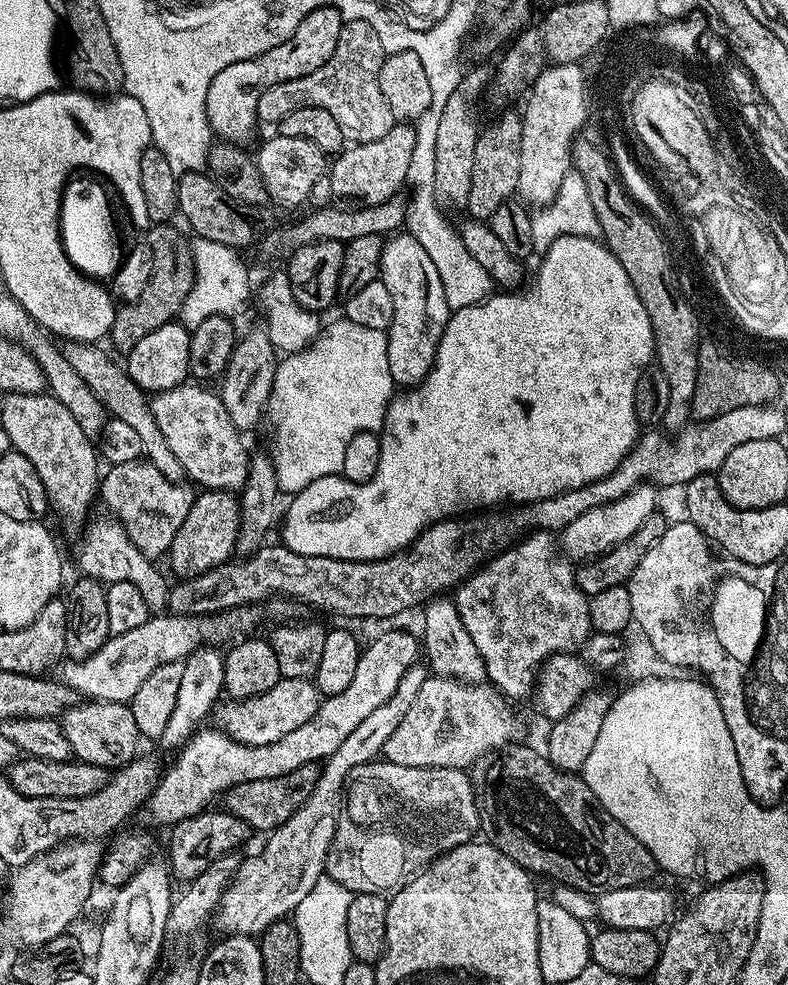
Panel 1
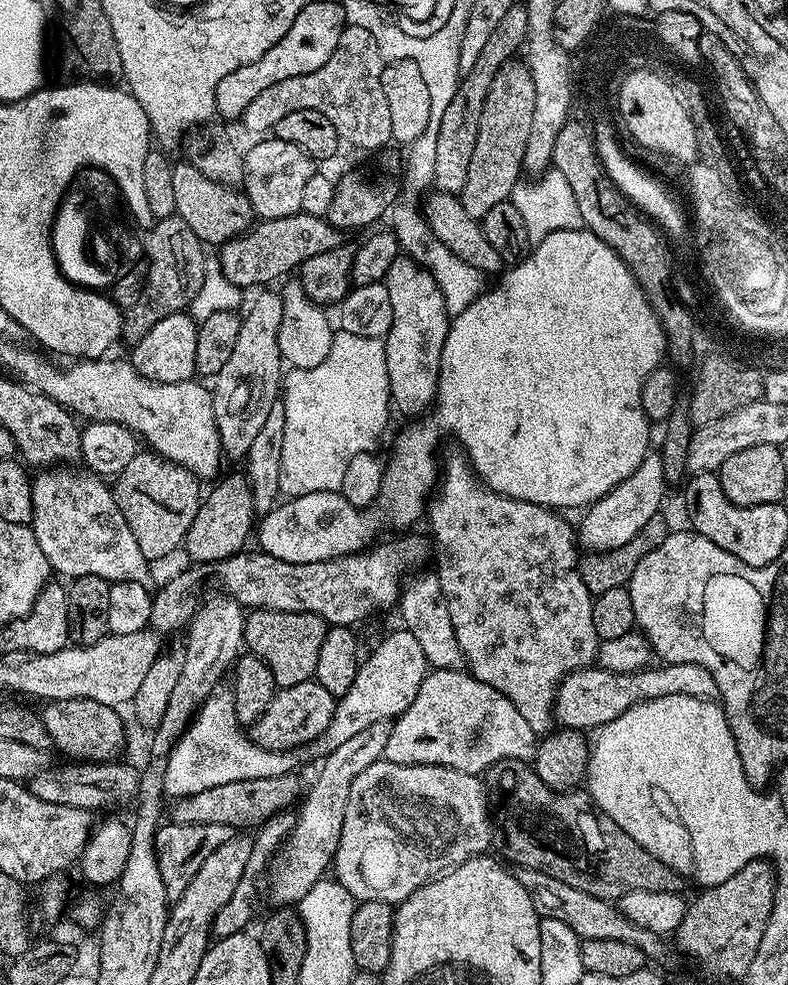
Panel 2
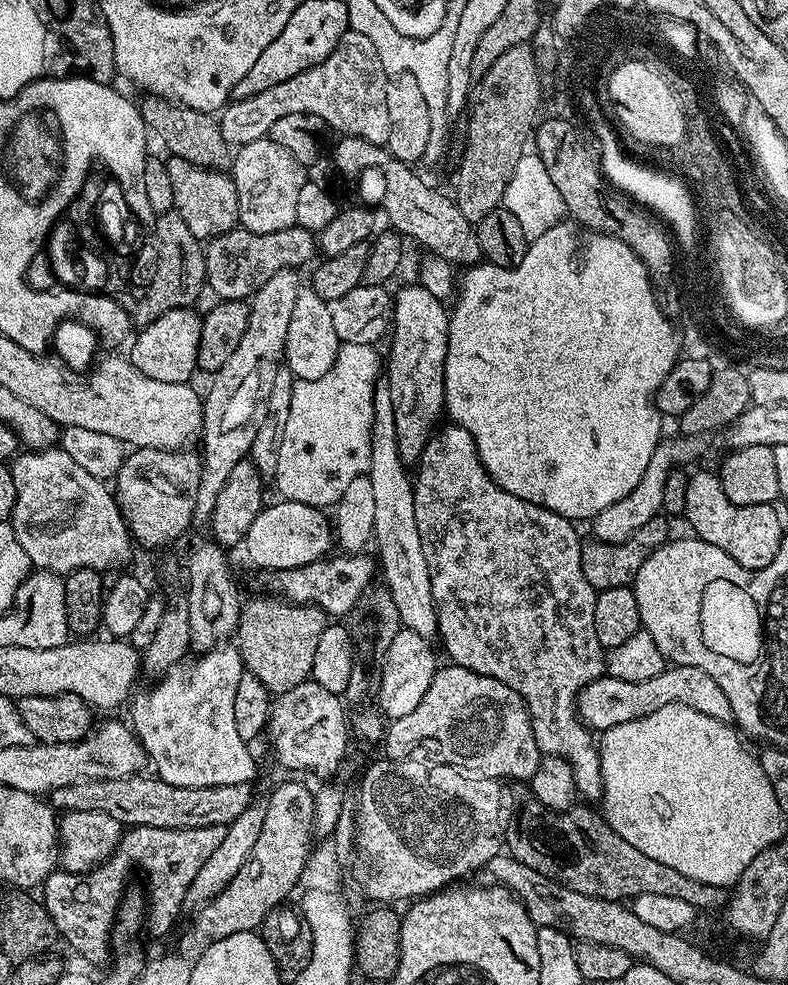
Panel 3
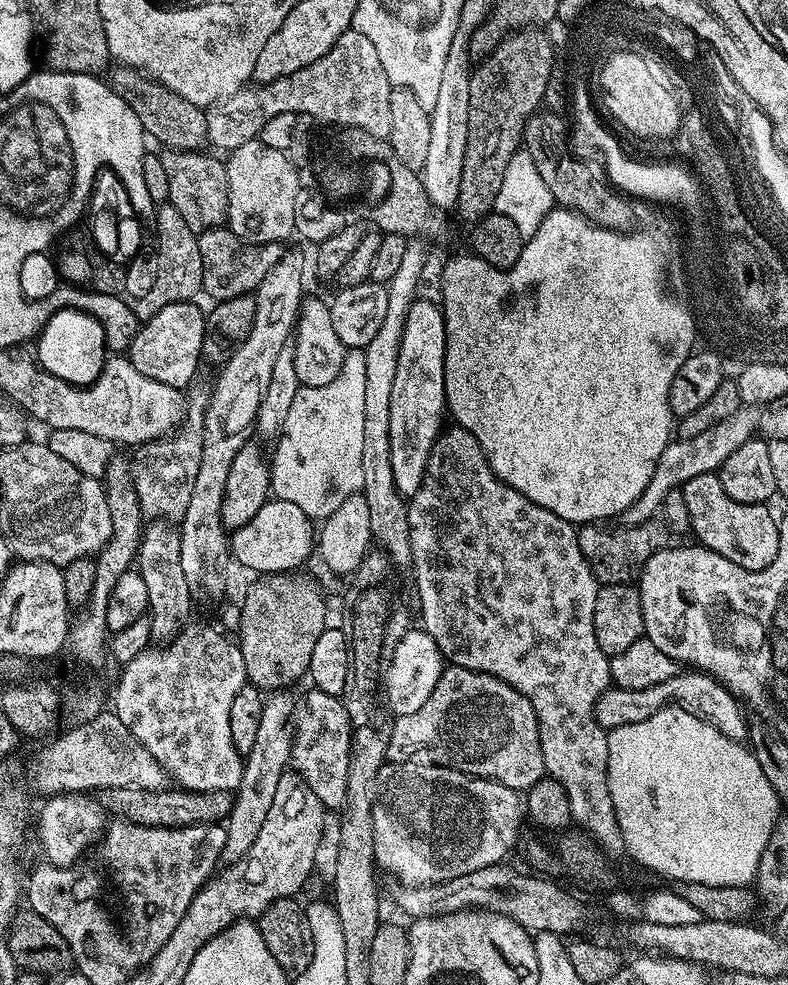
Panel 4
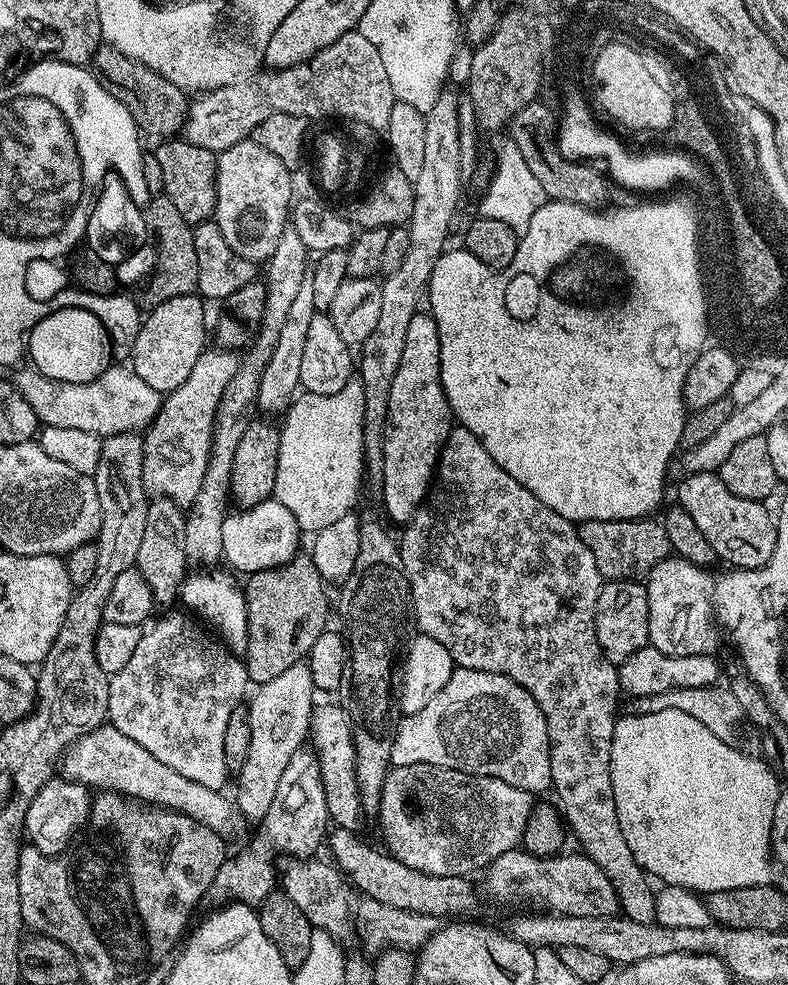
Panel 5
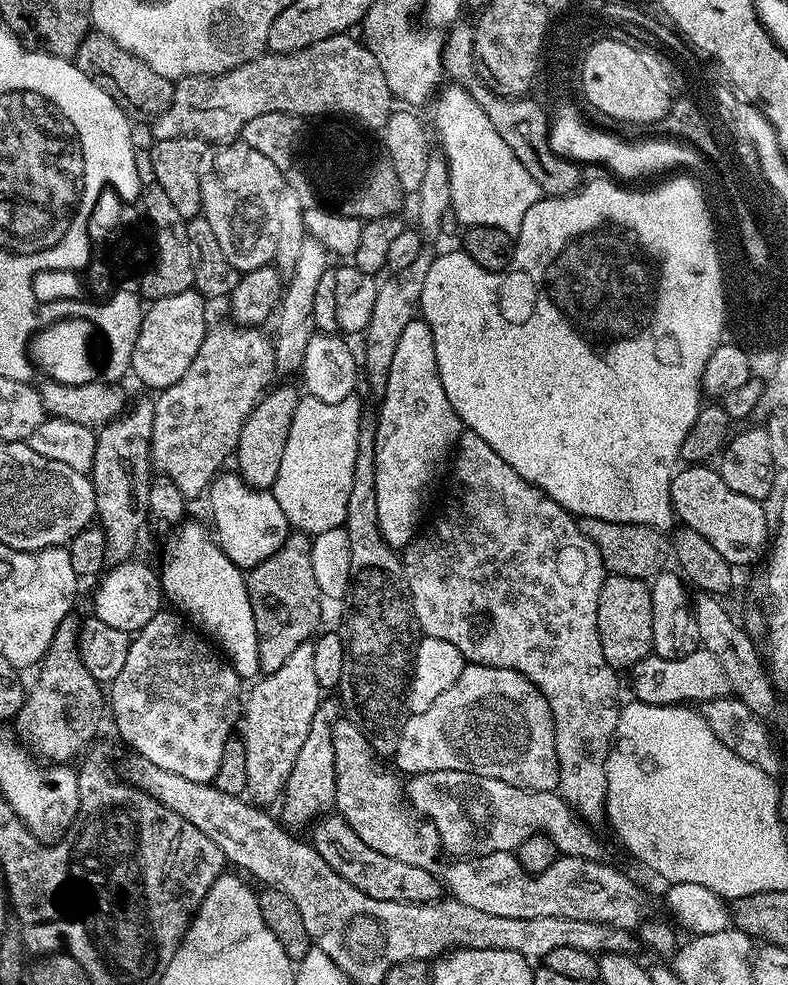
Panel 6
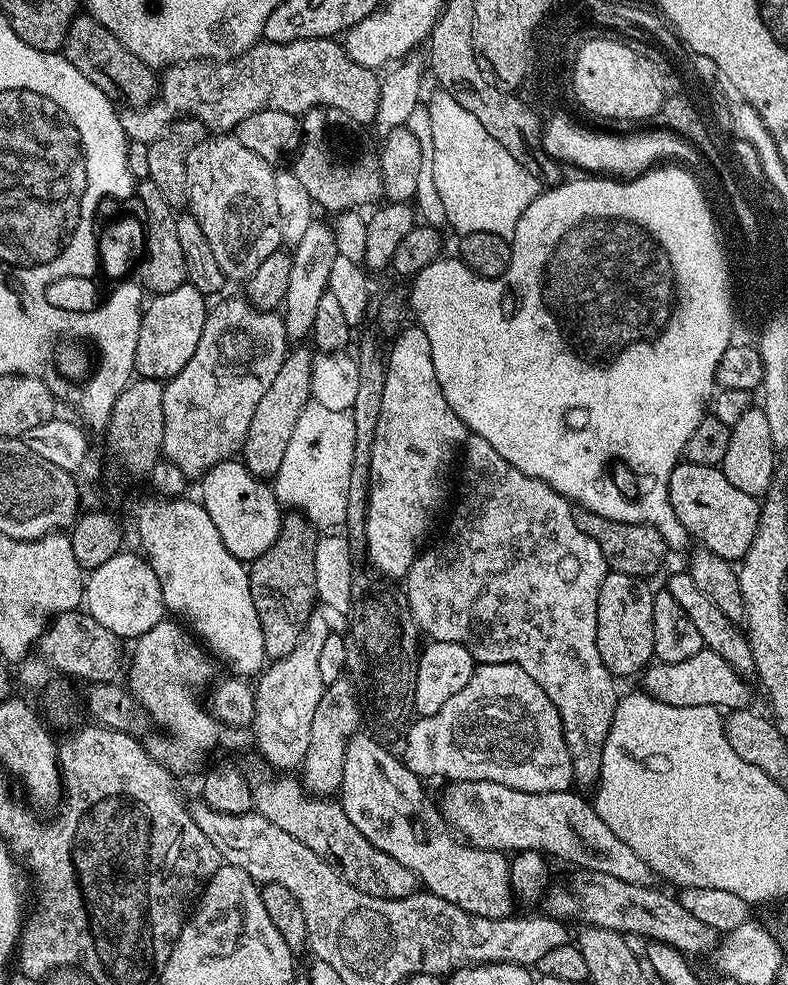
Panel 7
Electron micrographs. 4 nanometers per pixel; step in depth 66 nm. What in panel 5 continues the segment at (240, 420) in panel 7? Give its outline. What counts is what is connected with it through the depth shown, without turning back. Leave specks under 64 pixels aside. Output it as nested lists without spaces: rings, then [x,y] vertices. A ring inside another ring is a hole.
[[[204,351],[198,362],[194,362],[194,370],[190,370],[186,382],[163,397],[160,413],[143,433],[142,482],[149,497],[170,498],[181,506],[192,504],[194,498],[198,498],[206,462],[210,462],[218,402],[222,402],[222,394],[226,386],[230,386],[230,378],[234,378],[241,362],[235,351],[215,351]]]

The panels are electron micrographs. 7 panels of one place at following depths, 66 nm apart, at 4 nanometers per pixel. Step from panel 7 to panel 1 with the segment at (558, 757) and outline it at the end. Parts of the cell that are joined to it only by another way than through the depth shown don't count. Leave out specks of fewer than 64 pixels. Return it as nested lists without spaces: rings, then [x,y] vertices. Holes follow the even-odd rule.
[[[429,675],[428,680],[422,682],[422,690],[418,690],[414,702],[410,702],[406,718],[402,718],[394,734],[386,738],[383,759],[398,766],[471,769],[476,761],[485,759],[497,750],[507,749],[509,744],[521,739],[520,724],[511,707],[513,705],[486,682],[468,684],[454,677]]]

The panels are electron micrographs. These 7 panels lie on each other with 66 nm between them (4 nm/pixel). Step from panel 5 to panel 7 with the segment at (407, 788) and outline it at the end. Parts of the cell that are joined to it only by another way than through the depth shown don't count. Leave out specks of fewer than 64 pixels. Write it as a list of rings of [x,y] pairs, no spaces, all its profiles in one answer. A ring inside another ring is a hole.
[[[454,780],[447,787],[440,800],[438,796],[438,807],[449,825],[473,848],[489,848],[505,854],[533,848],[553,861],[573,864],[576,870],[610,874],[638,886],[653,883],[652,868],[598,818],[595,807],[589,801],[587,804],[579,791],[527,792],[481,780]]]

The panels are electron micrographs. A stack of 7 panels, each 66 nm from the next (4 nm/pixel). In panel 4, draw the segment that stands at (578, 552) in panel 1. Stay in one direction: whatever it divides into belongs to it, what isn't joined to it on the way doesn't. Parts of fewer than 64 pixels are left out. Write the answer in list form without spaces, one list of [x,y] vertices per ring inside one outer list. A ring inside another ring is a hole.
[[[742,406],[734,414],[730,414],[730,418],[722,418],[718,426],[710,426],[710,430],[698,434],[698,438],[685,440],[676,438],[669,442],[666,450],[662,450],[662,458],[658,458],[658,466],[654,468],[654,478],[650,478],[646,490],[624,511],[623,523],[625,525],[641,524],[653,519],[659,513],[665,494],[670,490],[683,488],[686,482],[690,482],[690,478],[698,478],[698,474],[719,470],[722,462],[726,462],[726,458],[730,458],[730,454],[734,454],[734,450],[738,450],[742,442],[751,440],[757,435],[760,414],[759,407]]]

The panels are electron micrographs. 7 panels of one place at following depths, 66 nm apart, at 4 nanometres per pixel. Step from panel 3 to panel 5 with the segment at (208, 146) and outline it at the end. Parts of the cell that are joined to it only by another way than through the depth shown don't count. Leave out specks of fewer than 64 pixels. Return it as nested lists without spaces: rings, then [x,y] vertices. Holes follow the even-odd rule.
[[[107,42],[101,43],[100,49],[92,55],[90,71],[107,92],[114,94],[114,98],[118,98],[118,102],[130,110],[141,133],[160,136],[156,138],[172,138],[183,129],[184,120],[188,117],[189,97],[178,86],[174,86],[174,82],[166,82],[162,74],[122,54]]]

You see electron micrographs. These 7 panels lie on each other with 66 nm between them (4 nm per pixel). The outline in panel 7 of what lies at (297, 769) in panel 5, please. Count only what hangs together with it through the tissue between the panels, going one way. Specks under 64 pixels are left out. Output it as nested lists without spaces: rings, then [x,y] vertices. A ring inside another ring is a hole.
[[[341,678],[327,685],[317,708],[314,709],[314,723],[310,726],[310,747],[306,749],[306,758],[302,765],[302,783],[311,795],[332,798],[339,793],[342,786],[342,762],[346,762],[346,746],[361,731],[360,720],[362,721],[362,708],[351,679]]]

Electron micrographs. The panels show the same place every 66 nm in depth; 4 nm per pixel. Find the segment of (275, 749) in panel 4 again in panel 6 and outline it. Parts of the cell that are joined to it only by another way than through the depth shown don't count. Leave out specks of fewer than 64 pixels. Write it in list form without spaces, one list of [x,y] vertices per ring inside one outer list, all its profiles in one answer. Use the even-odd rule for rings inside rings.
[[[314,643],[298,646],[283,666],[261,675],[253,684],[256,685],[249,690],[244,704],[242,733],[246,746],[247,795],[257,805],[272,806],[268,804],[275,805],[281,799],[290,770],[294,770],[298,759],[298,750],[302,750],[302,742],[306,742],[306,734],[310,734],[314,710],[318,710],[322,699],[322,689],[314,674]]]

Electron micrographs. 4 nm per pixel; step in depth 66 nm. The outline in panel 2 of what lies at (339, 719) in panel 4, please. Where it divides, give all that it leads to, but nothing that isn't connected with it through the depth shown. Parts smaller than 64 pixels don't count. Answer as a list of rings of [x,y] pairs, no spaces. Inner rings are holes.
[[[315,679],[279,689],[267,710],[251,725],[250,739],[271,752],[300,750],[303,744],[308,744],[311,740],[319,741],[323,737],[334,718],[336,702],[337,697],[332,696],[326,686],[316,683]]]

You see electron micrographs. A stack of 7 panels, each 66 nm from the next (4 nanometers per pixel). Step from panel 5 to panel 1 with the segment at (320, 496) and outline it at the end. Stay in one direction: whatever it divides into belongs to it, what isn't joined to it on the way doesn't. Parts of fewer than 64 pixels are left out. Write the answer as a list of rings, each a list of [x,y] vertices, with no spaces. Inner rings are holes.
[[[337,318],[329,328],[327,325],[321,331],[320,335],[316,337],[316,340],[308,348],[285,355],[277,363],[274,386],[268,399],[266,412],[269,417],[272,415],[272,448],[270,447],[270,455],[276,467],[278,486],[281,493],[295,494],[306,486],[310,486],[310,482],[318,482],[318,478],[337,475],[342,466],[342,458],[346,458],[346,446],[350,442],[350,438],[354,438],[354,434],[359,432],[379,433],[383,429],[384,419],[388,413],[388,405],[391,404],[394,395],[394,385],[390,374],[390,358],[387,357],[388,345],[388,335],[385,330],[370,330],[366,326],[358,326],[358,322]]]

